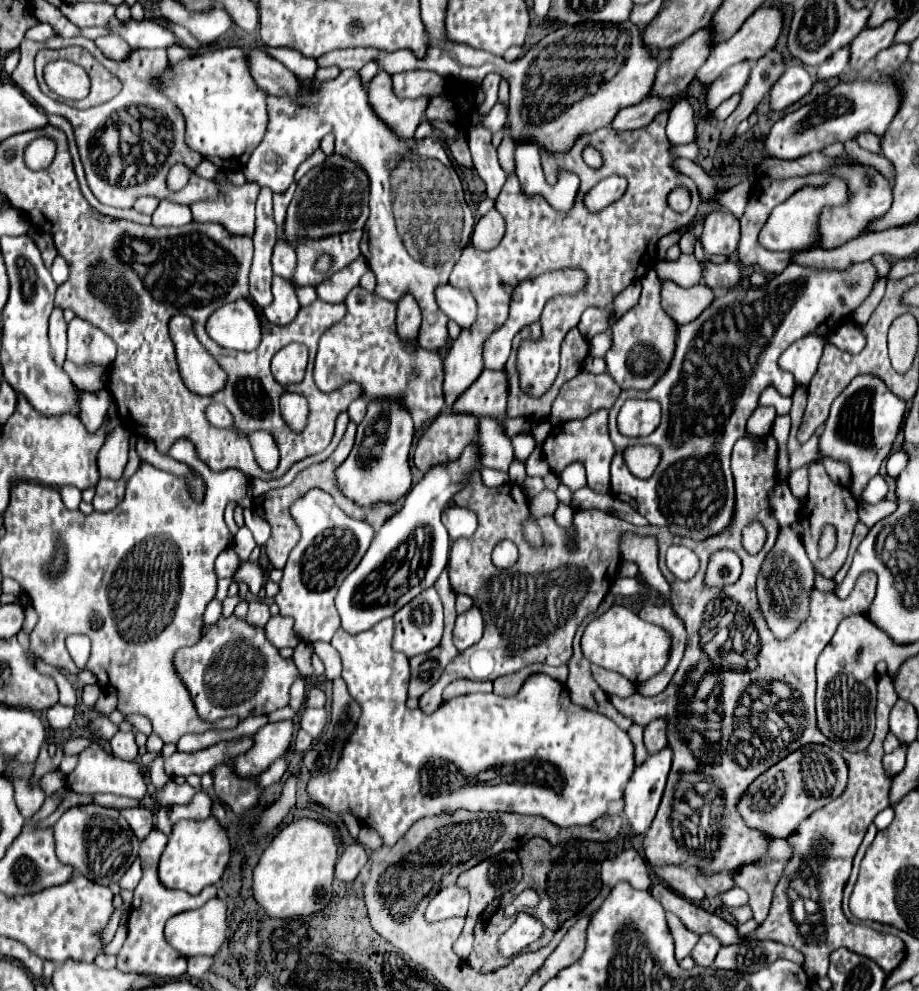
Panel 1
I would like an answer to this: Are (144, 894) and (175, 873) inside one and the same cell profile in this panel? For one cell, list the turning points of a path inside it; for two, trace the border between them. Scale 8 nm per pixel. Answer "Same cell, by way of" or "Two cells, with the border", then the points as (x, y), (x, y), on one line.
Two cells, with the border (166, 848), (159, 861), (158, 876), (160, 877), (160, 882), (165, 884), (166, 888), (185, 890), (188, 894), (193, 895)

